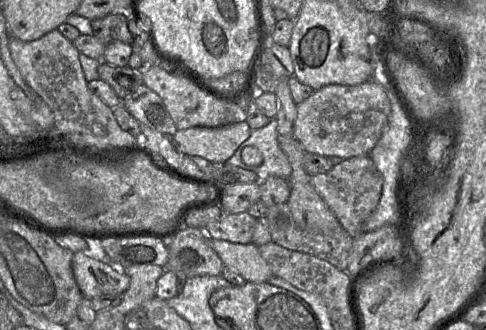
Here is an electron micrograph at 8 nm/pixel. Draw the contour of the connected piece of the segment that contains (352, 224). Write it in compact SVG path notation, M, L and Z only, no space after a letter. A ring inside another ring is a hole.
M370 156L343 159L328 172L310 175L310 180L345 231L352 238L361 235L362 224L375 210L383 188L383 177Z

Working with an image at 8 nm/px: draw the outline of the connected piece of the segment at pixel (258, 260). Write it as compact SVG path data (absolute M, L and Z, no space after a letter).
M214 238L209 240L224 265L240 273L247 281L264 283L274 275L270 265L262 257L258 245Z

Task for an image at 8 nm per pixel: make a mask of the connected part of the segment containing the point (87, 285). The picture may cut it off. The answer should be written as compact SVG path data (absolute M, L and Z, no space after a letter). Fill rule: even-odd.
M83 251L74 252L72 269L82 295L89 299L97 295L122 295L130 284L127 273L117 271Z

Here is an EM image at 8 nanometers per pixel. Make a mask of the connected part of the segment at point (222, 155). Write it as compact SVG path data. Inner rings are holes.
M243 121L213 128L190 127L177 130L173 137L185 155L199 156L210 162L226 162L248 139L251 131Z

